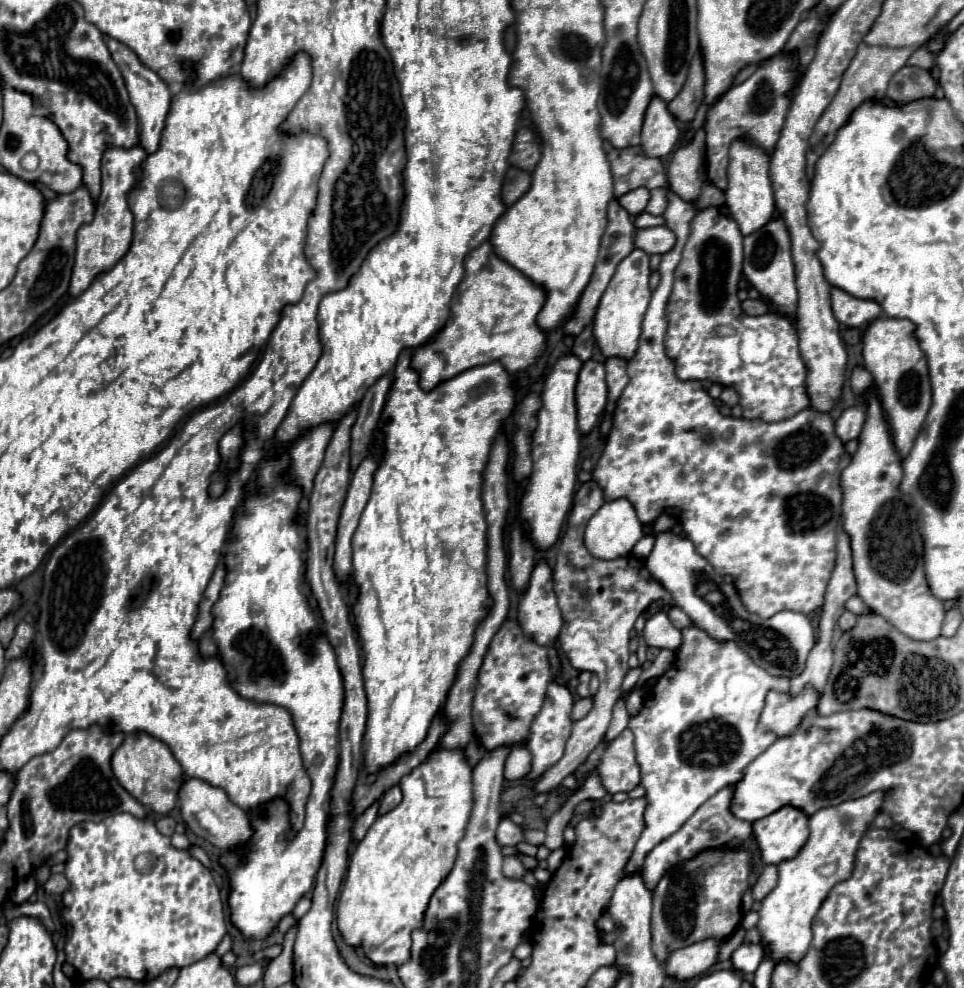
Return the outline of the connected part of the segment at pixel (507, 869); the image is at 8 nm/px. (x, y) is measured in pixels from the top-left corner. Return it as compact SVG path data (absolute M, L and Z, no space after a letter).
M504 857L504 867L502 867L502 873L506 875L506 877L512 877L512 879L522 879L522 875L526 873L526 869L524 869L524 865L520 863L520 859L518 857Z

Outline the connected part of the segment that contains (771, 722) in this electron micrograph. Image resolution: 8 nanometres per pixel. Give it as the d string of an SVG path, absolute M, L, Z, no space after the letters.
M806 687L796 697L790 697L788 693L776 693L770 691L766 697L766 707L760 717L760 729L770 729L776 735L792 735L802 719L810 713L812 707L818 705L818 695L812 687Z

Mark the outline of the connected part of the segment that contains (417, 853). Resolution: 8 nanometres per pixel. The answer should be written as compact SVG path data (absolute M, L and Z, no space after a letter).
M436 747L426 761L400 779L400 789L404 795L402 803L386 815L380 815L350 855L350 877L346 873L344 887L338 897L338 929L346 943L352 947L362 943L362 947L366 947L366 955L370 955L374 963L396 967L410 959L410 933L412 929L422 927L426 903L452 871L458 855L458 841L464 835L472 811L472 767L468 765L466 751L458 747Z

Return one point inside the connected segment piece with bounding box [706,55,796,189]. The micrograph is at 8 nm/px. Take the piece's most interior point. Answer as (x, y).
(757, 108)

